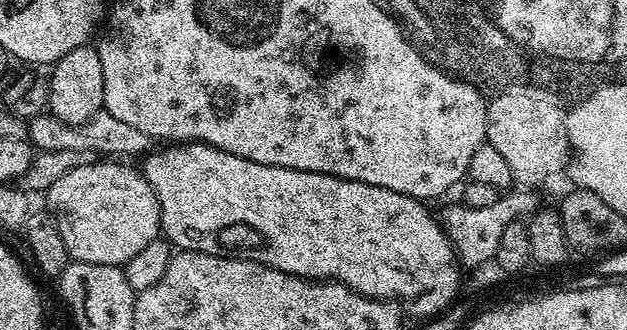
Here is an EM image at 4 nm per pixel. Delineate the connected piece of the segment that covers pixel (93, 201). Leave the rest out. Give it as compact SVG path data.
M95 160L92 164L73 169L66 176L60 176L60 180L45 191L44 198L50 205L49 213L60 228L60 236L64 236L64 244L75 262L122 266L132 260L136 252L141 252L147 244L152 244L154 238L159 237L162 213L156 192L142 173L122 162L125 161Z

